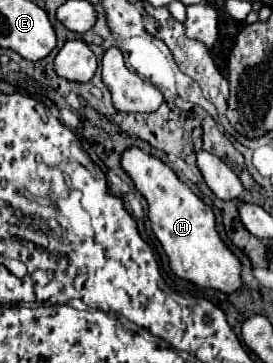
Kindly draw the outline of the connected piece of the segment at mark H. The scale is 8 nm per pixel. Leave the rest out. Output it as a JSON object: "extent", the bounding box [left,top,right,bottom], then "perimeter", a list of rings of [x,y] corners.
{"extent":[121,148,243,292],"perimeter":[[[129,148],[121,156],[123,170],[133,178],[137,190],[149,204],[149,220],[153,234],[163,244],[171,270],[201,288],[213,288],[221,292],[237,292],[243,286],[241,260],[227,248],[217,232],[213,210],[183,184],[177,174],[157,156],[143,152],[141,148]]]}

